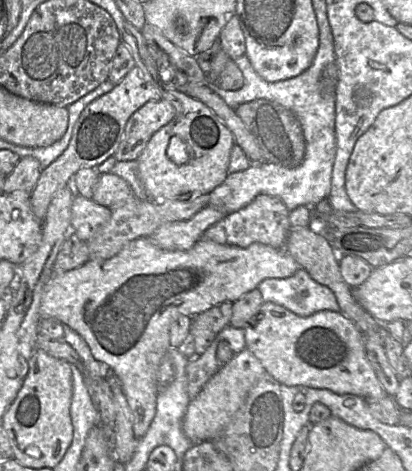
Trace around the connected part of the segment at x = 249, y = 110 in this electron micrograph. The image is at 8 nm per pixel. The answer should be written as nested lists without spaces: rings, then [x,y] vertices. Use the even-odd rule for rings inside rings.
[[[258,99],[239,105],[235,113],[255,138],[265,162],[290,169],[302,164],[306,142],[302,126],[291,110],[276,102]]]

